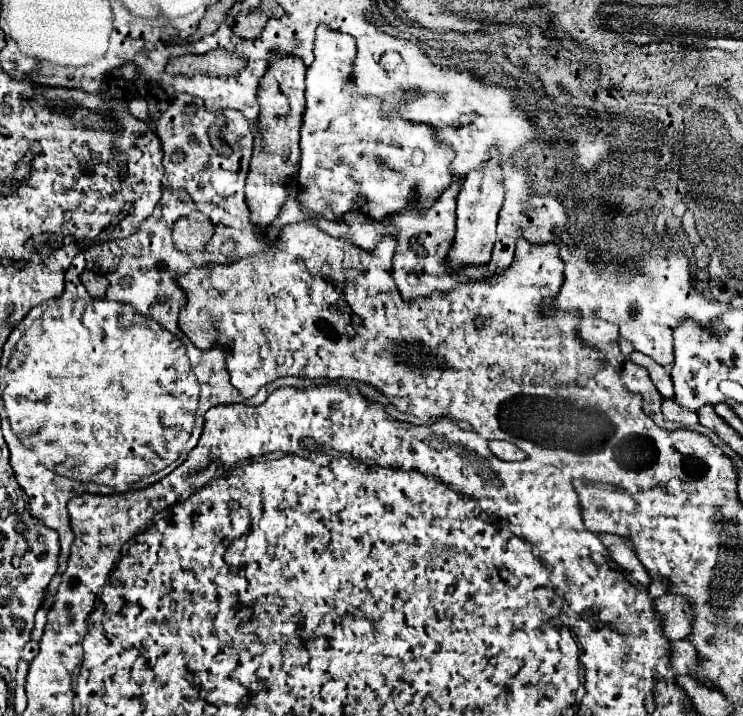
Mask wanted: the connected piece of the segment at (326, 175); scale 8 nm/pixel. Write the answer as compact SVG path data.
M325 26L317 28L315 62L307 70L307 108L301 128L301 168L297 174L301 208L321 214L327 220L339 220L349 210L361 210L369 220L375 222L383 222L407 208L425 212L451 184L449 164L455 154L447 144L441 144L435 138L435 130L431 126L413 124L397 118L395 114L383 114L377 98L357 96L355 84L351 82L353 60L355 38L333 32Z

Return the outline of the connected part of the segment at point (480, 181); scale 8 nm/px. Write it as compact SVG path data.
M493 158L485 166L485 170L469 172L457 196L457 228L447 258L449 268L453 272L461 270L463 266L485 266L491 260L491 252L495 244L495 224L497 224L497 214L501 210L501 204L503 204L501 166L497 158Z

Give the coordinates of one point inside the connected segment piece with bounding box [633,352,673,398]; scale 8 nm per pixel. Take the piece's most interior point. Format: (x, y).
(660, 376)

